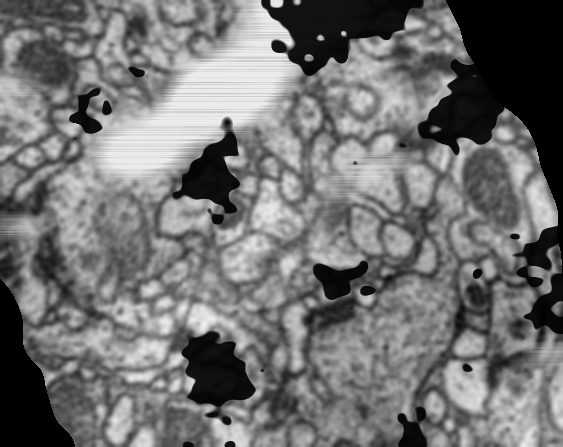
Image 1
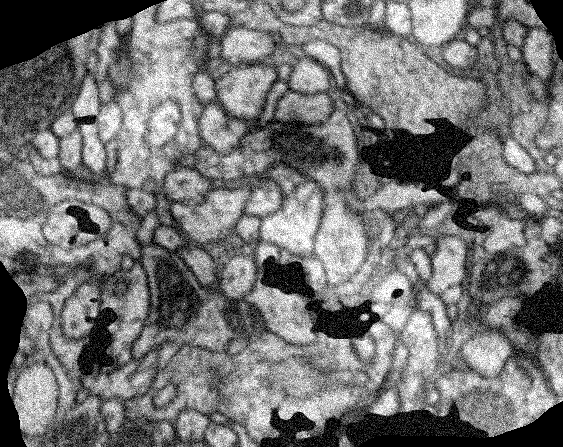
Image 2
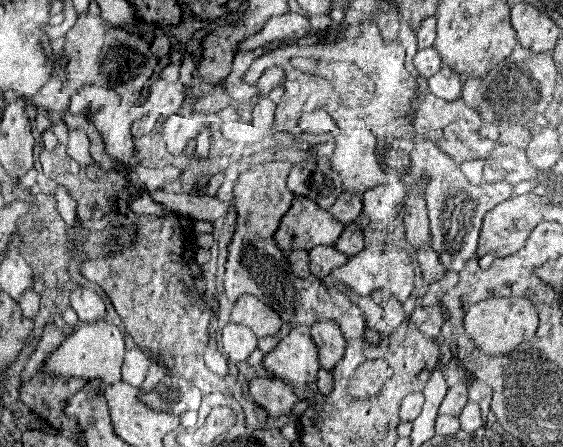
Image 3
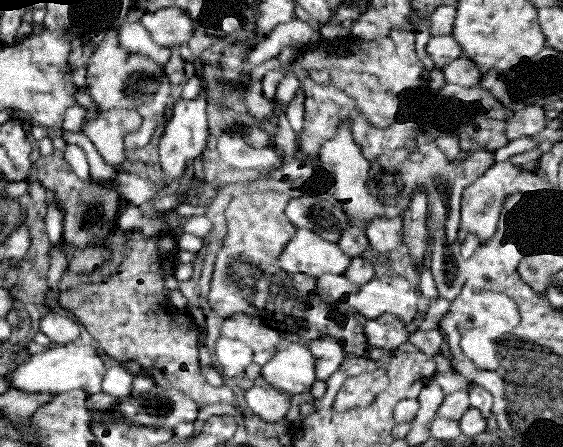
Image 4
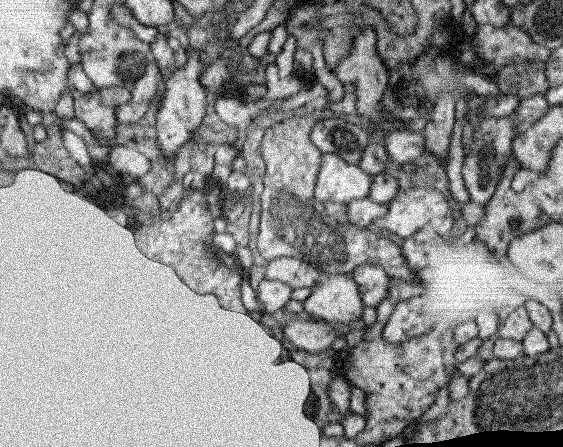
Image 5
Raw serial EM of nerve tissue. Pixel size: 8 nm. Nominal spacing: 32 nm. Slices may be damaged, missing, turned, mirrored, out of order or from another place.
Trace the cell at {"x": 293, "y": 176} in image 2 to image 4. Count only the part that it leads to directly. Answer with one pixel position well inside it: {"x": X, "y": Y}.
{"x": 306, "y": 284}

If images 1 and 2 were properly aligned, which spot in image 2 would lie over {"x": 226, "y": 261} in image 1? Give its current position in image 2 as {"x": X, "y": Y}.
{"x": 340, "y": 276}

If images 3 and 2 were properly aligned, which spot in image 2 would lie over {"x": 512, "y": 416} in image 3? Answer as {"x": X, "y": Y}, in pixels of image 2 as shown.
{"x": 6, "y": 164}

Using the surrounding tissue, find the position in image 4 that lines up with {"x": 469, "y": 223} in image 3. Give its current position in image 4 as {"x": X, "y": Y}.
{"x": 449, "y": 206}

